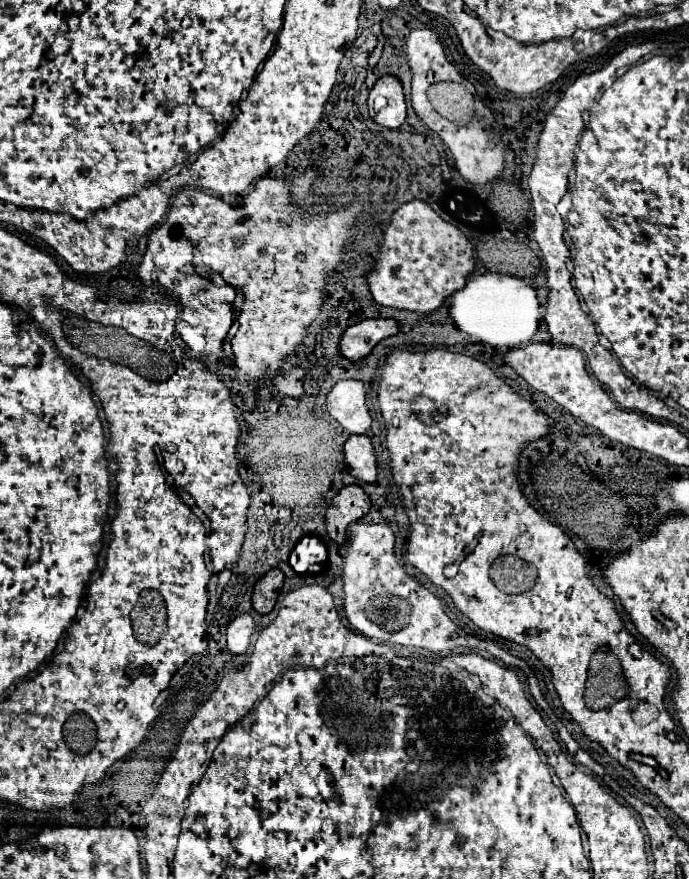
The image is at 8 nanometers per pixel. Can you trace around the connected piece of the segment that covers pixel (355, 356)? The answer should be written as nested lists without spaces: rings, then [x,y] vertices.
[[[363,319],[351,325],[341,337],[341,353],[349,361],[361,361],[373,347],[399,333],[399,323],[395,319]]]

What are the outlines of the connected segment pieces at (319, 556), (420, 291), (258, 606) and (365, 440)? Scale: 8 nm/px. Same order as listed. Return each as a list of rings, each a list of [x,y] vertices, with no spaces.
[[[305,535],[293,549],[289,557],[289,565],[297,573],[317,573],[323,571],[327,563],[327,547],[319,541],[319,537]]]
[[[413,199],[405,205],[401,205],[393,217],[389,227],[385,229],[385,237],[381,243],[381,251],[377,255],[377,265],[369,273],[369,289],[373,299],[379,305],[395,307],[395,309],[407,309],[415,313],[433,313],[437,311],[447,297],[451,297],[455,291],[463,289],[467,283],[467,277],[475,271],[475,255],[473,245],[465,237],[463,231],[459,231],[455,225],[443,221],[427,201]]]
[[[271,569],[269,573],[265,573],[257,583],[255,583],[255,591],[253,591],[253,609],[259,615],[265,615],[273,609],[279,589],[283,587],[283,571],[279,569]]]
[[[351,435],[343,451],[345,451],[345,465],[349,467],[349,473],[365,483],[375,483],[377,455],[371,439],[367,435]]]

